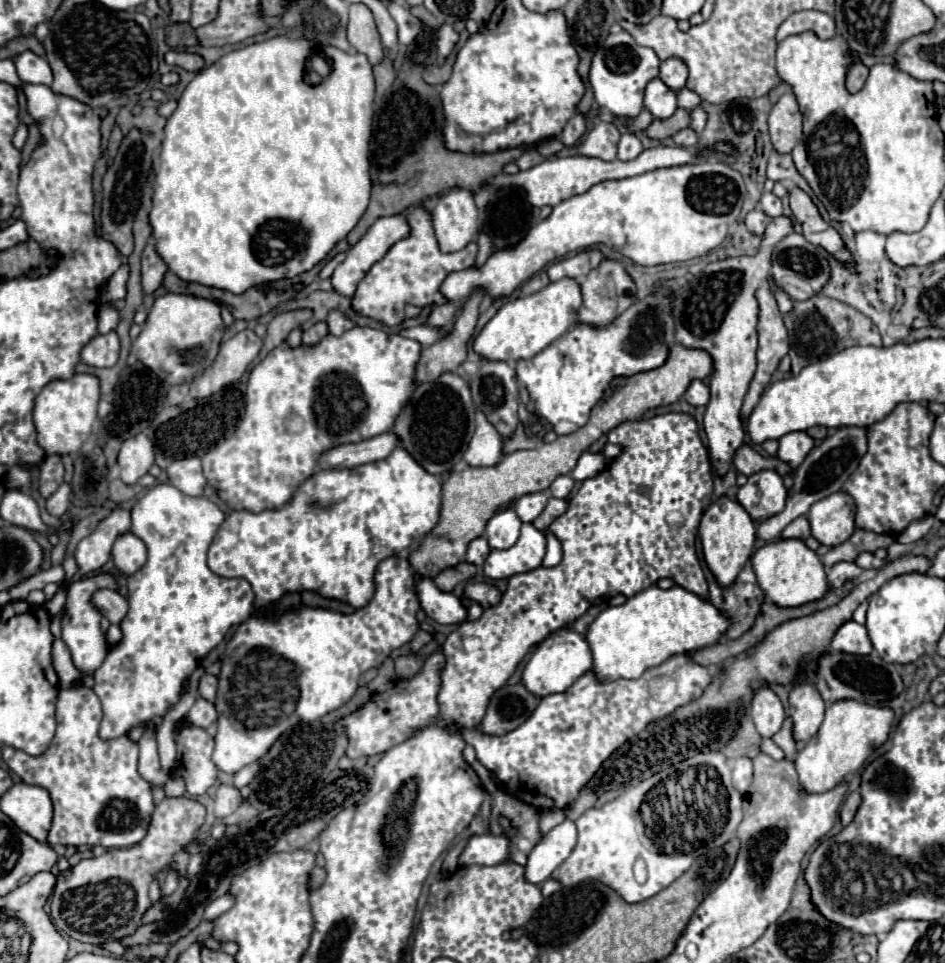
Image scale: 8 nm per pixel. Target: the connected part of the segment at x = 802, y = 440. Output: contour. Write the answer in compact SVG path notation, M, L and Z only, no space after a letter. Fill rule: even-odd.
M807 432L783 434L783 438L779 438L777 442L779 442L777 458L783 460L783 462L787 462L793 470L805 460L805 456L813 448L813 438Z

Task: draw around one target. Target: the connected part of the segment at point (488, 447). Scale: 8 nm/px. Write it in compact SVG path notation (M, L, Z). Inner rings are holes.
M481 410L475 414L475 426L463 458L469 466L495 466L503 456L503 438Z

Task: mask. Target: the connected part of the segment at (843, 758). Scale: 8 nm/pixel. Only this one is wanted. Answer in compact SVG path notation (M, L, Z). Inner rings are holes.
M837 700L825 710L825 720L817 734L799 752L795 766L805 792L827 792L859 770L871 754L887 740L893 722L891 708L879 708L857 700Z

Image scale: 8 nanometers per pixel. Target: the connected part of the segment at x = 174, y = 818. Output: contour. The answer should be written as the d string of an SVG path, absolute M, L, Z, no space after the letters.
M165 798L159 806L155 806L151 826L147 836L131 846L131 848L121 848L121 850L109 850L103 856L81 860L77 866L71 866L69 870L61 872L57 876L55 890L51 894L51 918L55 926L63 932L69 934L71 938L79 942L89 942L93 946L105 942L105 940L121 940L123 936L133 934L141 926L141 916L149 908L149 882L159 874L161 868L175 866L181 876L185 876L185 868L189 862L189 854L185 850L185 844L199 832L199 826L205 820L205 808L193 800L193 798Z

